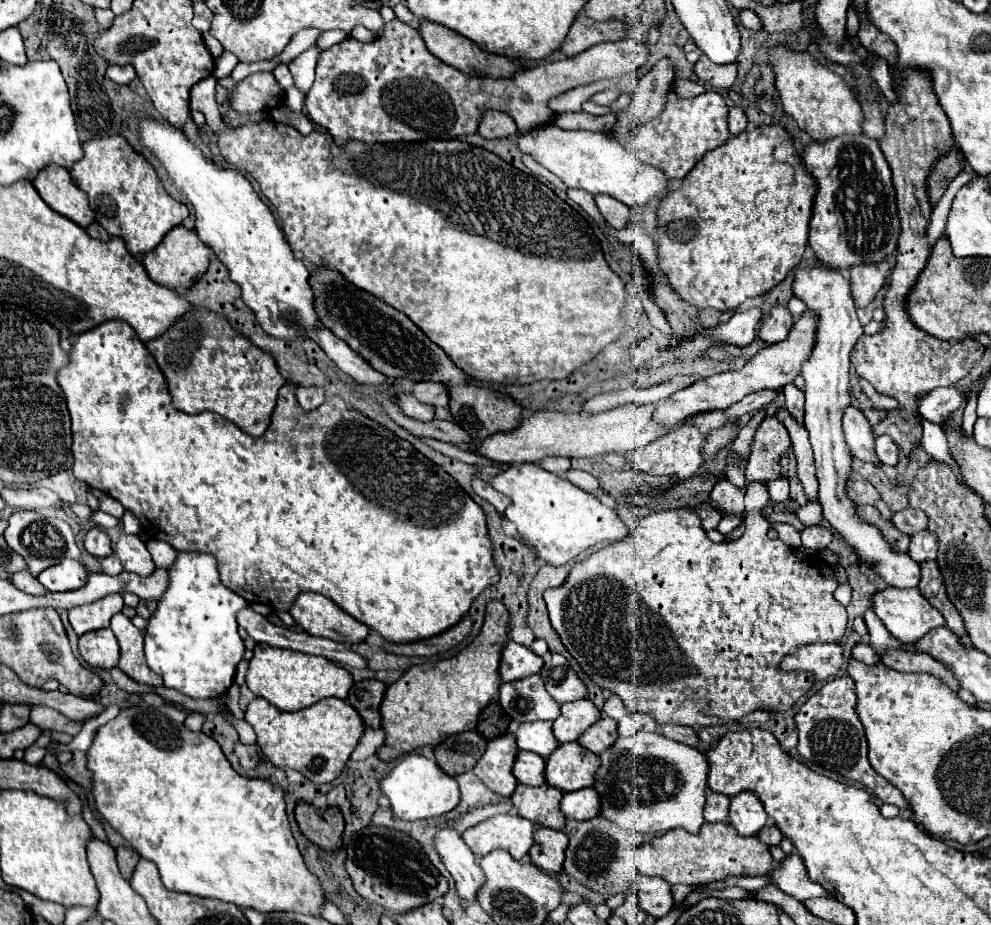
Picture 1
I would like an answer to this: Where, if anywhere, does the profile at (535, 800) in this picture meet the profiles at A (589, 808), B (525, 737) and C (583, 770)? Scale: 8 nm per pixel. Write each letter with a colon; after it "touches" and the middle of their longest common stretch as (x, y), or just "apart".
A: touches (559, 807)
B: apart
C: touches (554, 787)

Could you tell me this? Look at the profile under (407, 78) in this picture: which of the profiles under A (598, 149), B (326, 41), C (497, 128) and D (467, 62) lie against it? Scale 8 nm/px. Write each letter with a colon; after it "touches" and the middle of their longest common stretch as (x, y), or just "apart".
A: touches (536, 127)
B: touches (336, 43)
C: touches (499, 111)
D: touches (459, 68)

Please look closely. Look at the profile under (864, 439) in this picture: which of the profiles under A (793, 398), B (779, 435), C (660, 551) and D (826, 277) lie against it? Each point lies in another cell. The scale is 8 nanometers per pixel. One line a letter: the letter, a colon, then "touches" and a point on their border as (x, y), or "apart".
A: apart
B: apart
C: apart
D: touches (842, 432)

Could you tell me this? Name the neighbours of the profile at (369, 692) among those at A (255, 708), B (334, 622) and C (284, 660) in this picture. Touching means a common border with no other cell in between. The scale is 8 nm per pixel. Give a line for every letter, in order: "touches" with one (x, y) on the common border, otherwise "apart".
A: touches (357, 712)
B: apart
C: touches (348, 691)

